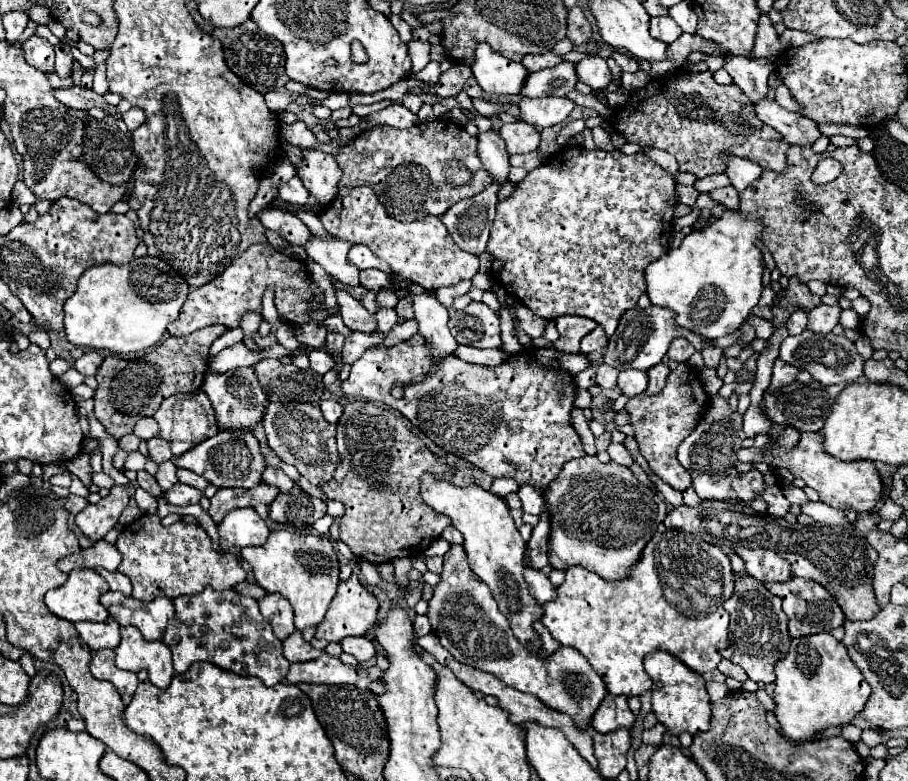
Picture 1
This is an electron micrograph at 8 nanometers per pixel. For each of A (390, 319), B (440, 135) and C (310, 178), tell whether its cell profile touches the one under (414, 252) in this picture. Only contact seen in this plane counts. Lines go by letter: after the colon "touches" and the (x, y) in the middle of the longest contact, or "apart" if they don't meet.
A: apart
B: touches (385, 208)
C: touches (334, 198)

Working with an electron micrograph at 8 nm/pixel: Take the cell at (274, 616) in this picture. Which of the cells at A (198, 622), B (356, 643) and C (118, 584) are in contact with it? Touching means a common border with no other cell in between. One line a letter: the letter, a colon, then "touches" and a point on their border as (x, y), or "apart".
A: touches (268, 622)
B: apart
C: apart

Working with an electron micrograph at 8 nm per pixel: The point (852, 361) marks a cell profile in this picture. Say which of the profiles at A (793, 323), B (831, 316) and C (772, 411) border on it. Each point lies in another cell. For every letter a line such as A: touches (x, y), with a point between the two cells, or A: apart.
A: touches (797, 334)
B: touches (816, 332)
C: touches (829, 385)

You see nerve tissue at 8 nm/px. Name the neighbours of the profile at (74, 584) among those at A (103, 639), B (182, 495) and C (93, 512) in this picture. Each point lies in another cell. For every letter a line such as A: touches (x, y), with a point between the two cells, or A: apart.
A: touches (92, 621)
B: apart
C: apart

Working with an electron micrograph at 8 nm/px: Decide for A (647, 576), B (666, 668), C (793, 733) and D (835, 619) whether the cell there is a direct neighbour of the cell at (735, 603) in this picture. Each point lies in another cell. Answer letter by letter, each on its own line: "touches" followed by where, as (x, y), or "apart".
A: touches (727, 610)
B: apart
C: touches (779, 660)
D: touches (781, 607)

